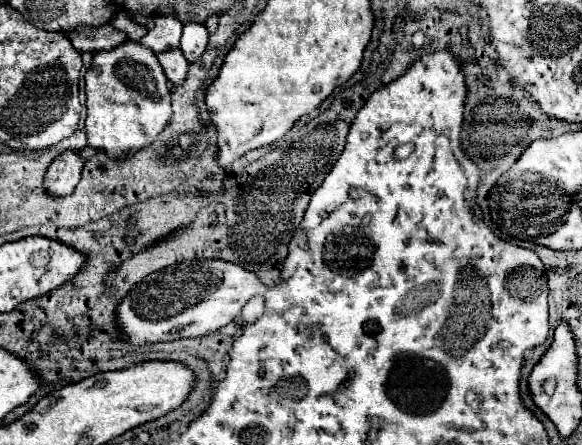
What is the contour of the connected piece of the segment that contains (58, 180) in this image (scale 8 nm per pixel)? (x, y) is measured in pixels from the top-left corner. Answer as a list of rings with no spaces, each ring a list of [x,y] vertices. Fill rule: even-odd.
[[[64,152],[60,154],[48,168],[46,178],[44,178],[44,190],[52,198],[64,198],[70,196],[80,182],[80,172],[82,172],[84,160],[78,152]]]

